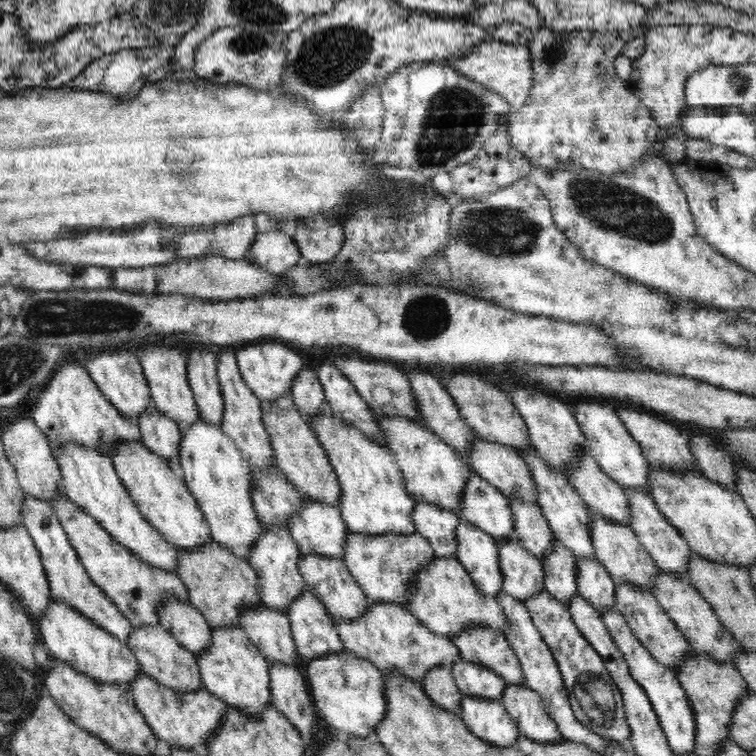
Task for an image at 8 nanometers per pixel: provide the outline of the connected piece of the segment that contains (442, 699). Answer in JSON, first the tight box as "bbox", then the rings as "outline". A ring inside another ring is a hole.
{"bbox":[422,666,463,713],"outline":[[[435,666],[425,677],[422,685],[425,693],[436,706],[441,706],[452,713],[462,710],[463,694],[458,688],[450,667]]]}

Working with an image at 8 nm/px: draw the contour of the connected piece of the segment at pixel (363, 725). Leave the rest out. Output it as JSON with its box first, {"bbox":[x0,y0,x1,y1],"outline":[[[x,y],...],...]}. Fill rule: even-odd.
{"bbox":[301,650,386,738],"outline":[[[346,650],[305,662],[301,667],[317,713],[336,731],[358,738],[376,730],[386,716],[386,687],[382,672],[368,660]]]}

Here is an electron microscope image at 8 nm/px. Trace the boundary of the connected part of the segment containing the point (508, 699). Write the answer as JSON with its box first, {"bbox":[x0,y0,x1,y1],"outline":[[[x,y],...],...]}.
{"bbox":[501,684,562,742],"outline":[[[506,684],[501,700],[512,720],[518,725],[519,733],[536,742],[562,742],[562,733],[558,730],[556,721],[543,708],[540,695],[522,684]]]}

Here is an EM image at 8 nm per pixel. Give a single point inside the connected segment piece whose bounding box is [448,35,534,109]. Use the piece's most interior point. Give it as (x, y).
(504, 68)

